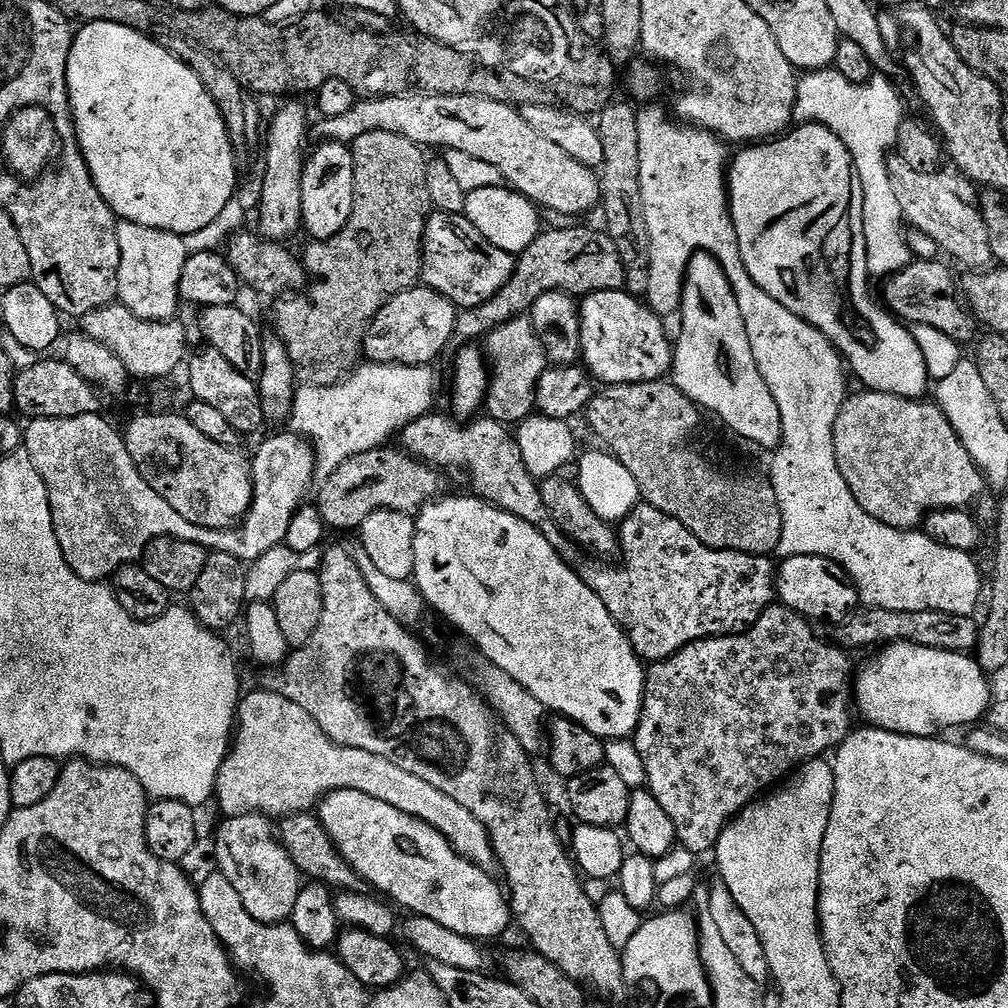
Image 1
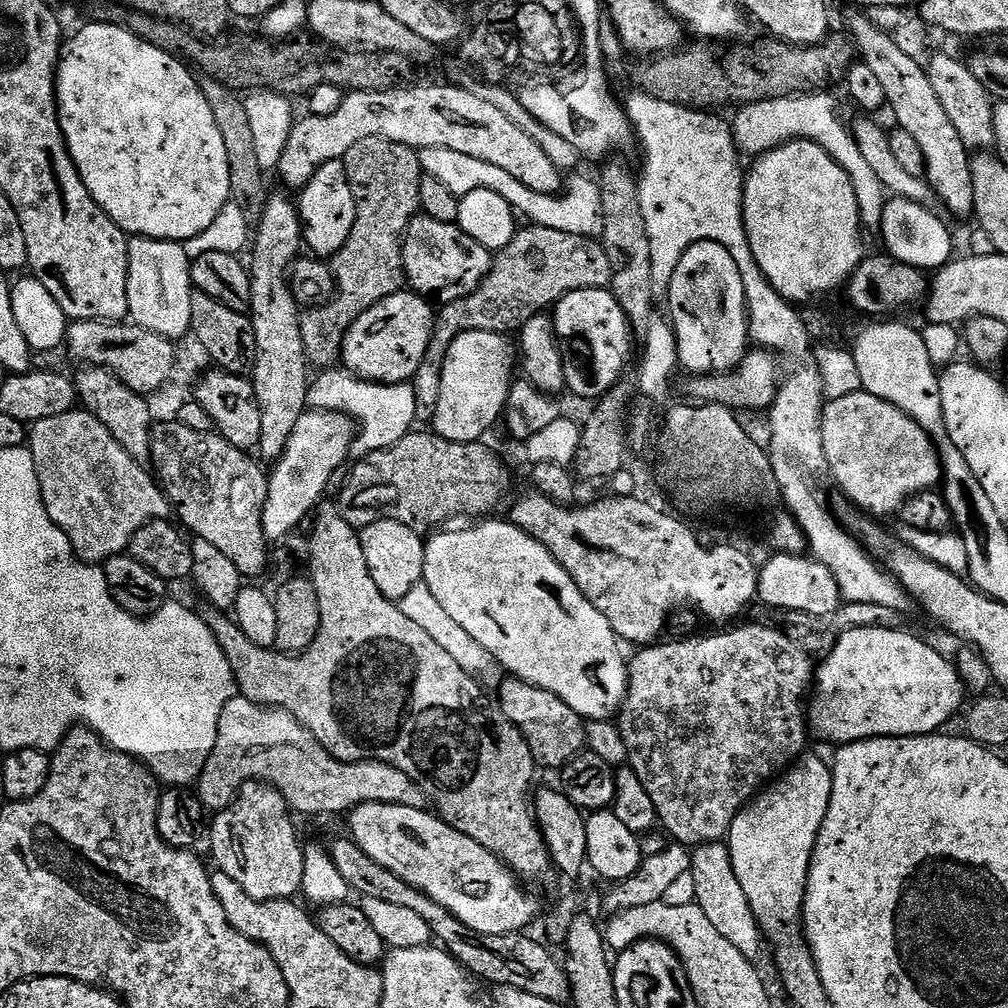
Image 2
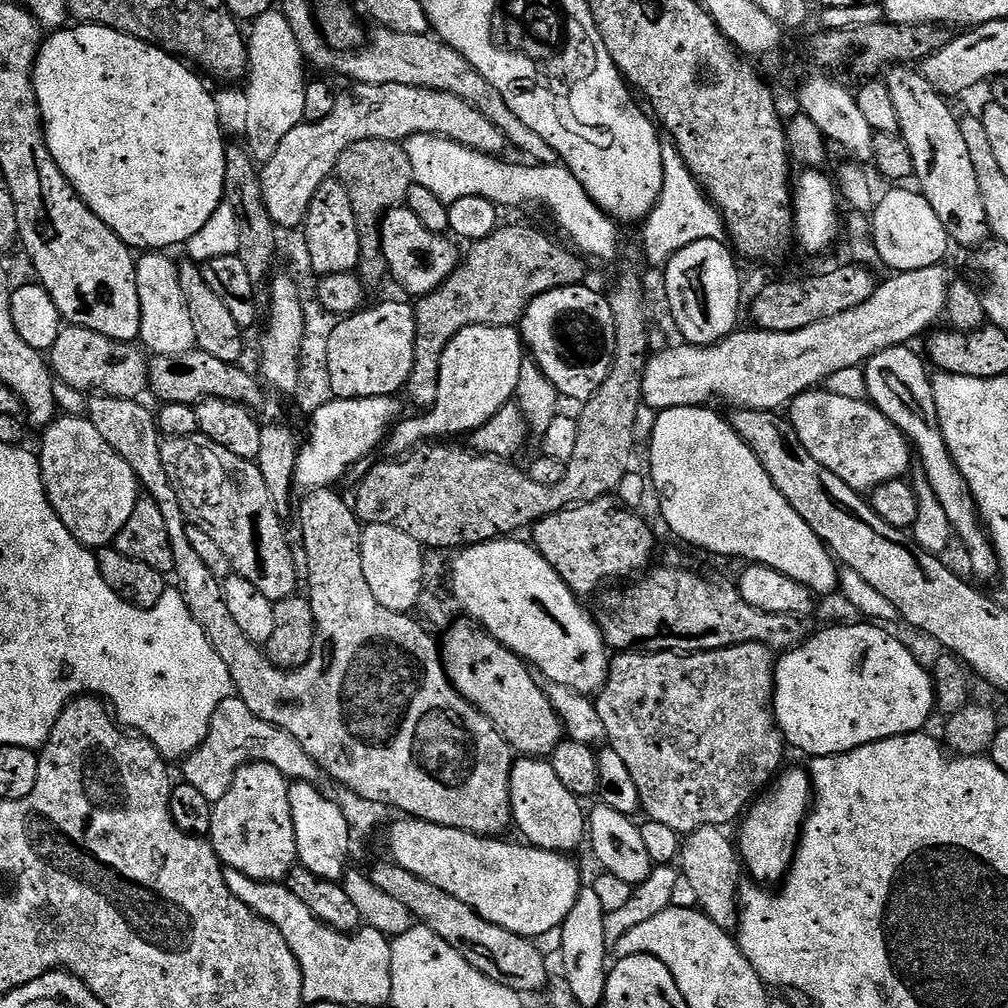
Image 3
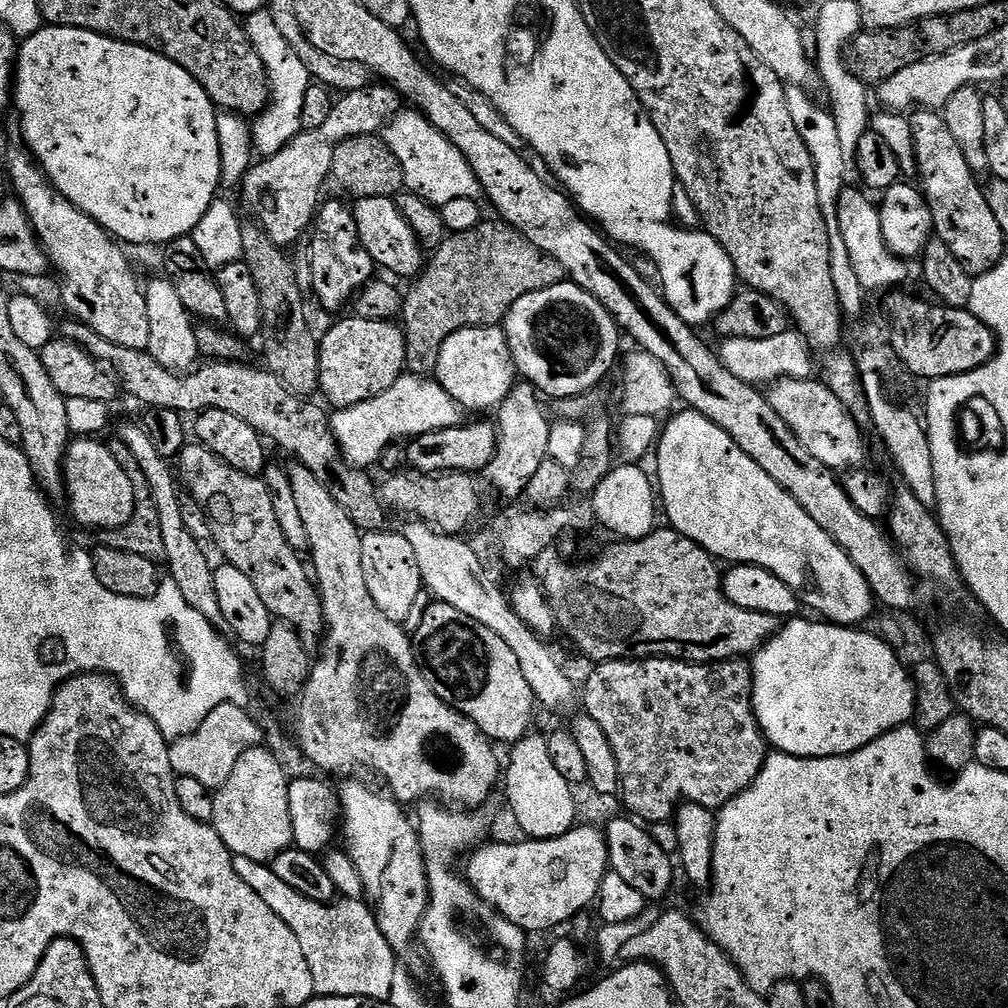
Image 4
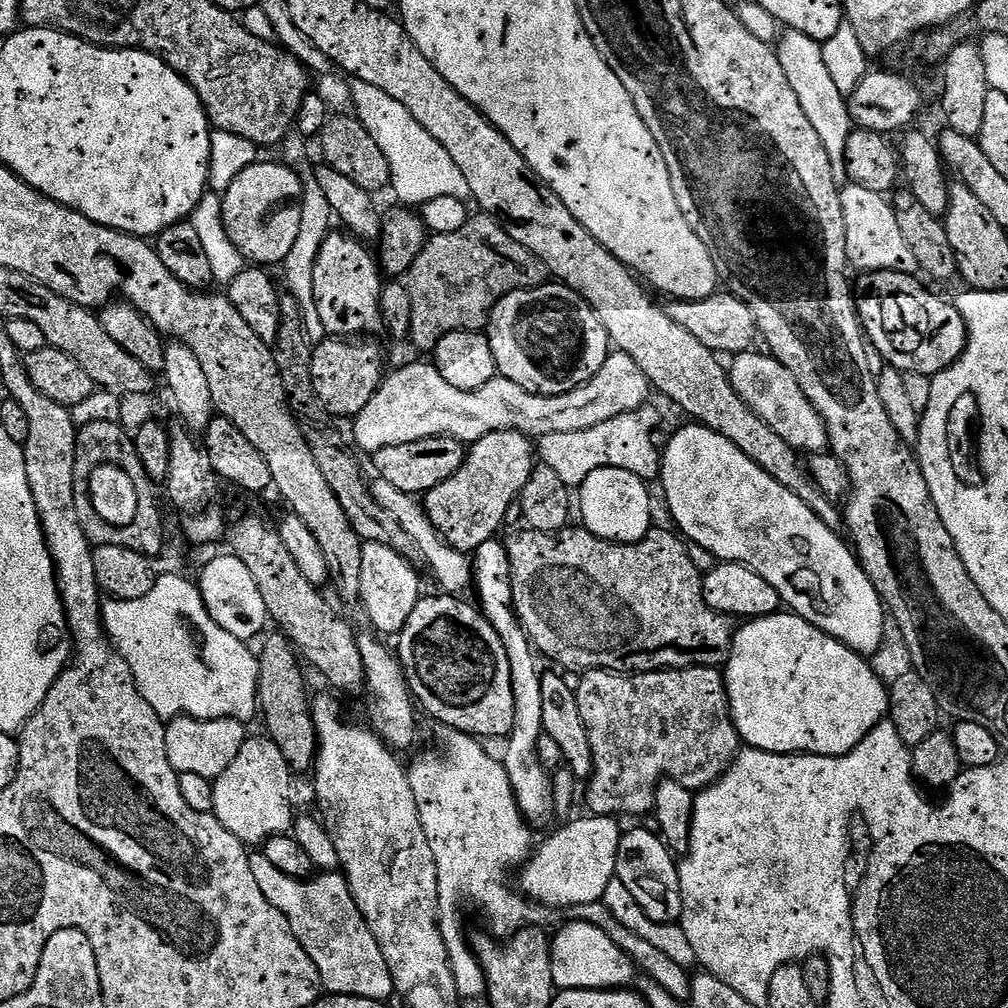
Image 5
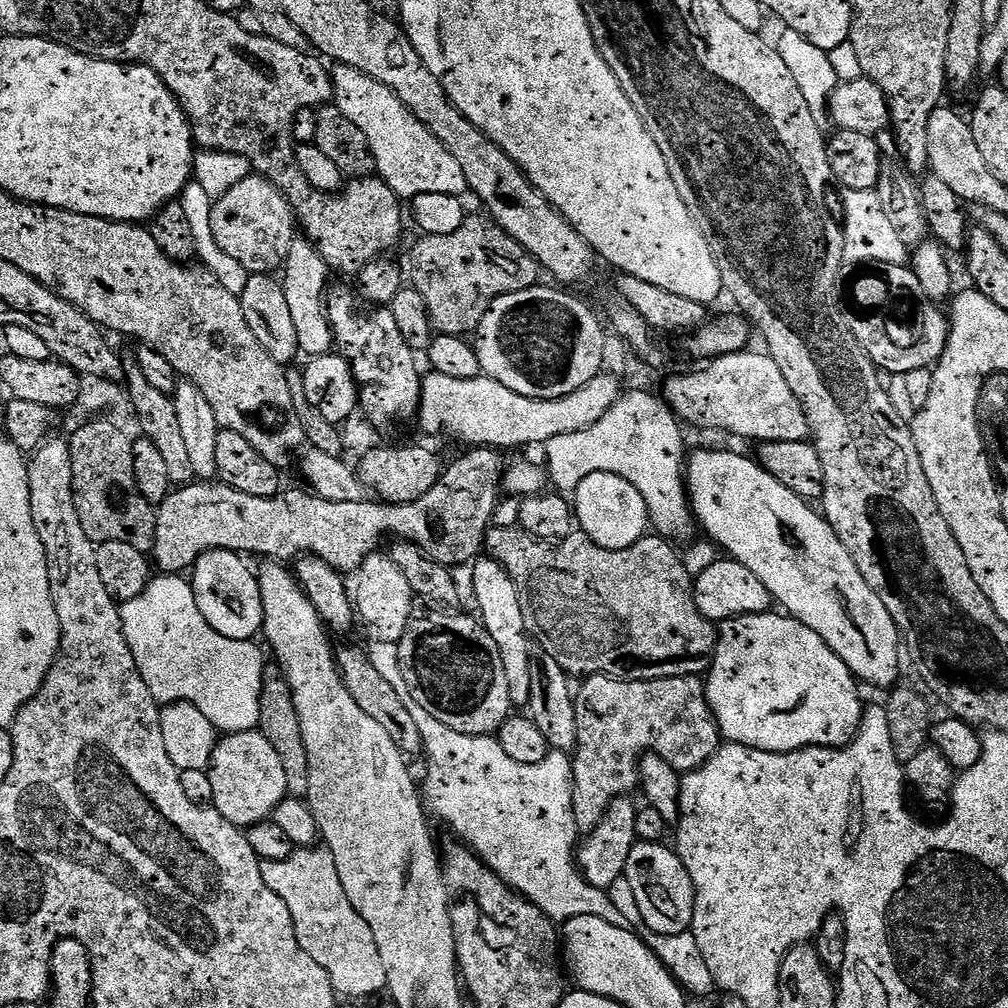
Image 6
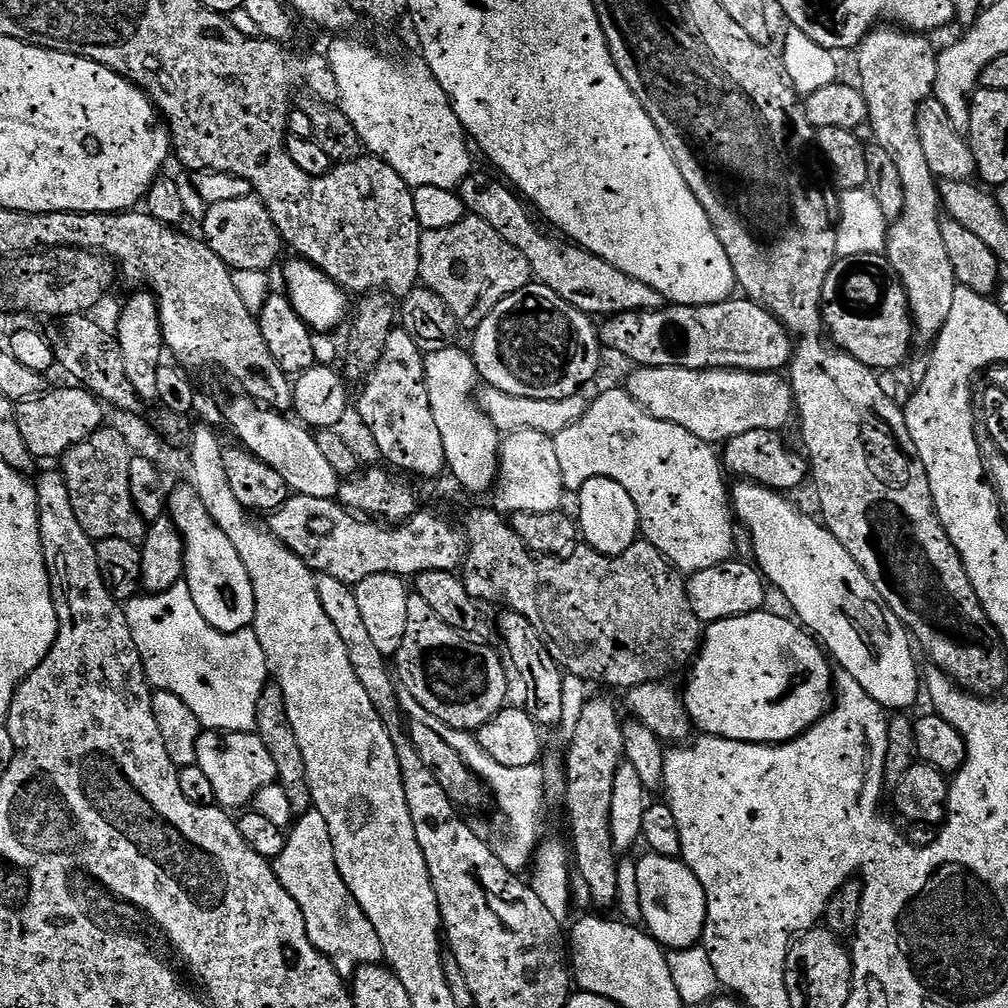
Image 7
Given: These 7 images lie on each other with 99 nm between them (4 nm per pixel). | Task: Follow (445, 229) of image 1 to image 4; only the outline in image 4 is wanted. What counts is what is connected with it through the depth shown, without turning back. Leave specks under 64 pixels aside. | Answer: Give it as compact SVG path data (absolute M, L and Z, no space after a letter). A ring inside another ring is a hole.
M362 196L351 205L354 222L358 226L358 238L366 246L366 254L376 264L377 269L384 268L393 277L408 276L415 278L424 270L426 249L420 245L420 239L410 230L410 222L391 196Z

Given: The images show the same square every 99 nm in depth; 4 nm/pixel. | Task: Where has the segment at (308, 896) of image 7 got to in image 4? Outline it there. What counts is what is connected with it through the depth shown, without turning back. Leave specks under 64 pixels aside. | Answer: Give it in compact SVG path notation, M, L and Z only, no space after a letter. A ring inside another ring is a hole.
M233 856L234 870L238 870L238 878L294 930L294 935L298 937L298 943L302 945L302 954L306 954L306 962L310 962L310 974L314 974L314 990L316 996L357 996L367 1000L387 1001L392 994L394 986L394 974L398 971L397 953L392 951L390 942L382 934L382 930L376 921L376 913L364 900L337 899L330 904L314 902L314 898L305 898L303 894L298 894L298 890L293 890L291 886L286 886L286 882L278 879L278 874L268 864L259 864L250 858Z

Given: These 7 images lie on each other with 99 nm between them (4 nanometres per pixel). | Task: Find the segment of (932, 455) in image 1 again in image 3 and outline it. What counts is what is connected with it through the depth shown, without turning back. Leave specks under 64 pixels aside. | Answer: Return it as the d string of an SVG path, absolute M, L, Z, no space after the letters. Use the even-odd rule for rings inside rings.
M809 390L798 393L787 412L787 419L798 434L802 446L810 450L810 458L830 470L830 474L838 474L838 478L842 478L842 482L846 482L846 486L850 486L855 492L868 494L886 482L909 475L908 467L914 464L912 445L900 433L898 426L894 426L894 422L890 422L890 418L886 418L886 414L879 412L867 399L855 400L839 397L825 390Z

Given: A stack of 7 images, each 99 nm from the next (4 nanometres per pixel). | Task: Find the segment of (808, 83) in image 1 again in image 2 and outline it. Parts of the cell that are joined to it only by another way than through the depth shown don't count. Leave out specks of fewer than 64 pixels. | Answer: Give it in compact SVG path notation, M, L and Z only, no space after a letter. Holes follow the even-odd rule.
M805 94L803 96L783 96L777 100L759 100L753 104L744 104L736 112L736 117L731 117L730 123L733 134L733 141L736 149L745 157L755 158L764 155L765 152L772 148L780 148L783 144L789 144L791 140L809 140L818 146L822 146L822 150L826 150L826 154L830 154L830 158L834 158L834 162L838 162L838 166L842 166L842 170L846 170L846 174L850 174L850 182L854 182L854 194L858 198L858 206L860 207L860 222L865 229L879 229L883 218L883 210L886 203L886 193L882 182L878 182L878 178L874 174L866 158L862 158L862 150L858 150L858 142L856 137L852 135L849 125L844 125L844 120L840 117L840 112L836 109L836 104L831 100L828 94Z

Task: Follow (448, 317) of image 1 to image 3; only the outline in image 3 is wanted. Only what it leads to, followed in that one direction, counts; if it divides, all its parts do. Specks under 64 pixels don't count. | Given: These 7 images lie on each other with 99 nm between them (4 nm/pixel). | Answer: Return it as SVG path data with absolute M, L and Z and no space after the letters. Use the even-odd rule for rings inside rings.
M388 300L345 316L330 337L329 364L333 394L337 400L361 400L396 396L414 370L416 310L411 303Z

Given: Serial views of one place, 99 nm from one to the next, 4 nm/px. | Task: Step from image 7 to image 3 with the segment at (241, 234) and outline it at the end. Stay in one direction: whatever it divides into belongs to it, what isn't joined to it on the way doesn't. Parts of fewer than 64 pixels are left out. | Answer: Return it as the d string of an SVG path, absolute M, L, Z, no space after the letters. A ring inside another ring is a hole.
M353 83L344 93L341 91L337 95L333 113L328 118L305 122L290 130L290 134L282 138L282 146L278 146L274 158L260 168L262 198L277 229L299 229L303 225L310 202L314 202L314 194L318 194L318 186L335 173L338 158L342 158L344 151L354 142L403 142L414 134L444 136L487 156L496 156L506 148L502 130L498 130L486 114L474 110L470 102L454 94L401 84Z

